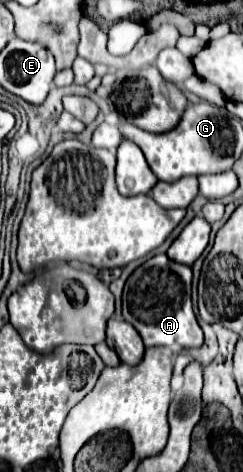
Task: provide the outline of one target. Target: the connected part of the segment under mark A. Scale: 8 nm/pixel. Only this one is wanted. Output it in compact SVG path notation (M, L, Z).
M156 254L136 268L124 286L122 316L130 322L144 340L144 346L174 346L198 348L204 342L190 298L192 270L186 264L172 262L166 254Z

